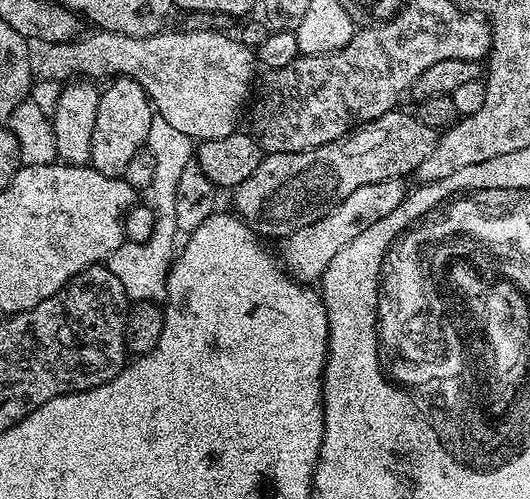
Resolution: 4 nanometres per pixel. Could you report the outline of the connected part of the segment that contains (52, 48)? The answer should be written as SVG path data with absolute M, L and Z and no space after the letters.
M169 29L158 34L151 35L150 37L136 38L127 37L126 34L114 33L113 31L102 31L95 30L91 32L92 35L83 39L79 38L74 42L71 42L68 46L65 44L46 41L44 38L30 38L27 39L27 60L30 63L30 71L33 80L39 81L58 81L57 83L64 83L76 76L87 77L90 79L99 79L98 77L106 77L105 79L110 79L113 77L123 77L138 81L143 87L143 91L147 93L148 98L151 100L155 112L163 117L164 121L169 122L174 129L185 133L186 136L190 136L194 141L204 142L206 140L214 140L216 137L226 137L230 133L239 130L240 119L242 113L247 110L249 101L252 97L252 92L254 89L254 71L258 69L258 64L255 60L255 52L240 43L240 41L235 37L228 37L222 33L218 33L219 30L213 29L210 31L189 31L187 29L179 29L180 31L175 31L175 29Z

